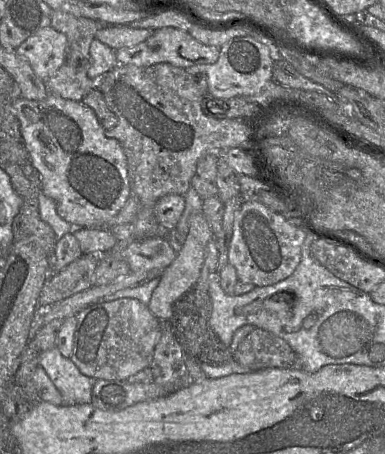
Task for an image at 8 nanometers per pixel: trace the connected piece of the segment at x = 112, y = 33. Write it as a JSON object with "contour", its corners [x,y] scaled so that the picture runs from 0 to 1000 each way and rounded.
{"contour":[[[262,55],[244,84],[301,112],[377,90],[397,70],[400,66],[343,62],[335,55]]]}

